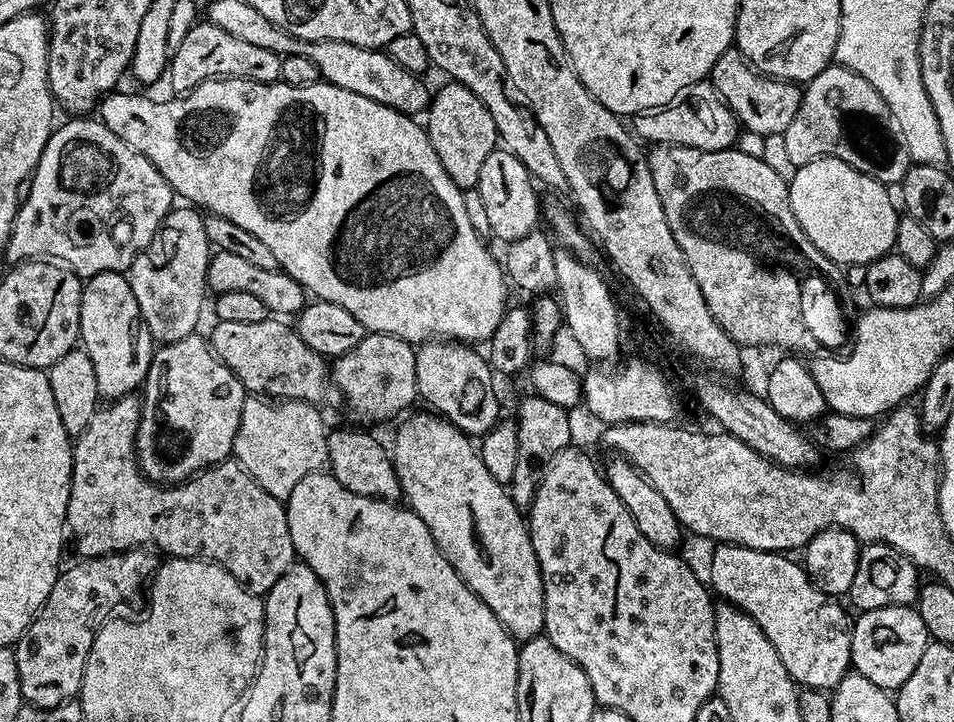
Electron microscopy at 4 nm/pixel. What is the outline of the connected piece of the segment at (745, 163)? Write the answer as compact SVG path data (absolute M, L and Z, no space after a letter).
M653 144L647 149L646 155L650 174L654 178L654 190L658 190L670 234L674 234L674 242L678 242L683 250L686 262L694 274L694 282L698 282L698 290L702 290L702 298L710 308L710 314L734 343L745 349L768 350L772 340L780 340L780 330L774 322L770 322L770 292L780 292L780 274L798 274L794 280L798 290L796 308L800 310L800 318L806 330L804 334L810 334L810 324L806 324L802 314L804 300L808 300L808 294L804 292L842 292L850 289L832 286L830 282L836 280L824 276L824 268L802 250L806 248L813 252L816 248L803 232L791 209L789 183L766 166L759 155L751 156L738 149L733 146L711 152L677 144Z

